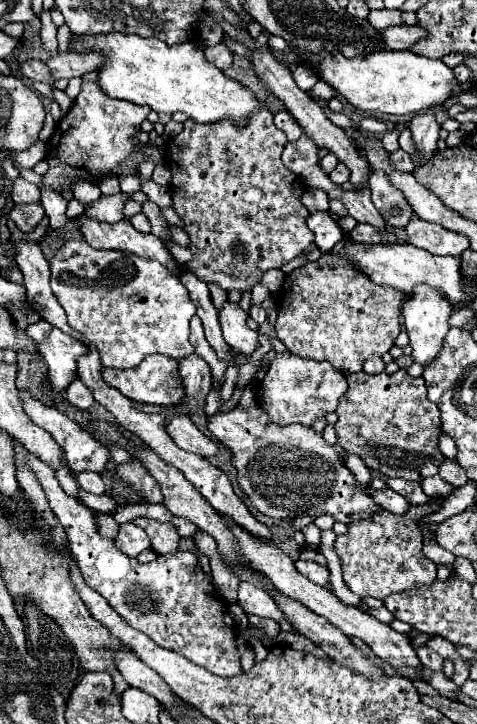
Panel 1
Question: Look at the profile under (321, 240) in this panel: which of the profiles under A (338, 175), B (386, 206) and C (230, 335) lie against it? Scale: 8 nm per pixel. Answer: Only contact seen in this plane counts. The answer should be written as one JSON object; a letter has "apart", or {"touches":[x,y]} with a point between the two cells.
{"A":"apart","B":"apart","C":"apart"}

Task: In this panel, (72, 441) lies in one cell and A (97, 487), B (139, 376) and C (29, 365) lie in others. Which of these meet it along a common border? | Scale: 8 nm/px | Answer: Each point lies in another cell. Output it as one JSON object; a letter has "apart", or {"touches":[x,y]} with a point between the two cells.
{"A":{"touches":[89,471]},"B":"apart","C":{"touches":[35,396]}}

